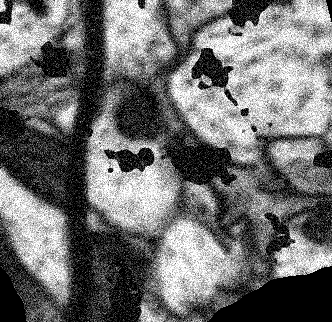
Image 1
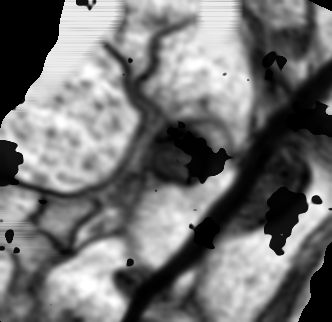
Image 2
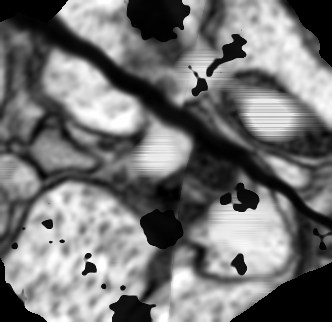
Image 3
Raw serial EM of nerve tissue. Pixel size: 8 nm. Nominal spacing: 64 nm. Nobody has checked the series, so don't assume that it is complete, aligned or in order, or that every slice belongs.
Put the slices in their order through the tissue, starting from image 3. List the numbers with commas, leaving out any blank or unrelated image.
3, 2, 1

